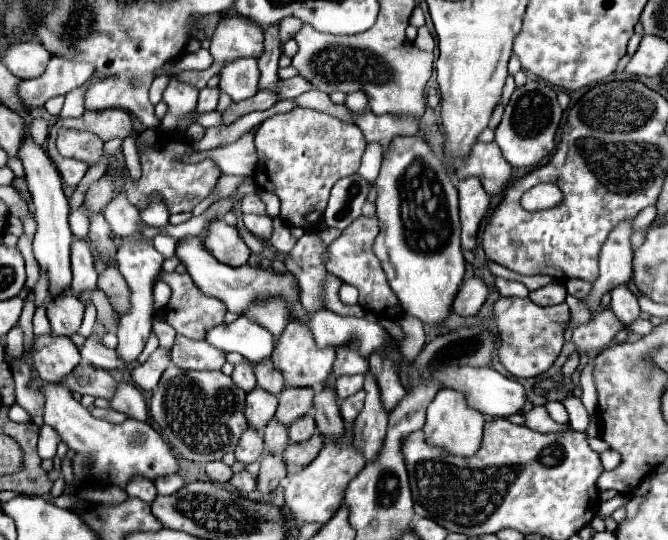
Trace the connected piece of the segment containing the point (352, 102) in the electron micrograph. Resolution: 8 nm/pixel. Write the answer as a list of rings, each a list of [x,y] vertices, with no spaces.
[[[356,91],[356,93],[348,93],[346,95],[346,107],[348,109],[354,109],[354,111],[360,111],[360,109],[366,109],[368,107],[368,99],[362,91]]]

